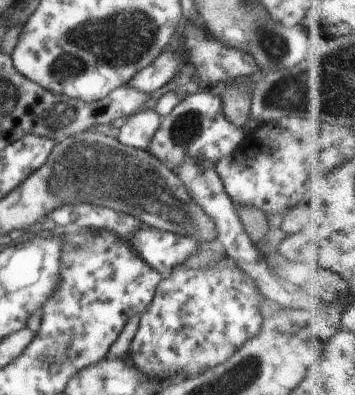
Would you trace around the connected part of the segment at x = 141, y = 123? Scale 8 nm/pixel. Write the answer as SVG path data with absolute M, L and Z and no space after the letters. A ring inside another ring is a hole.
M142 109L126 119L126 123L118 129L117 141L138 150L147 150L154 133L160 127L161 116L155 109Z

